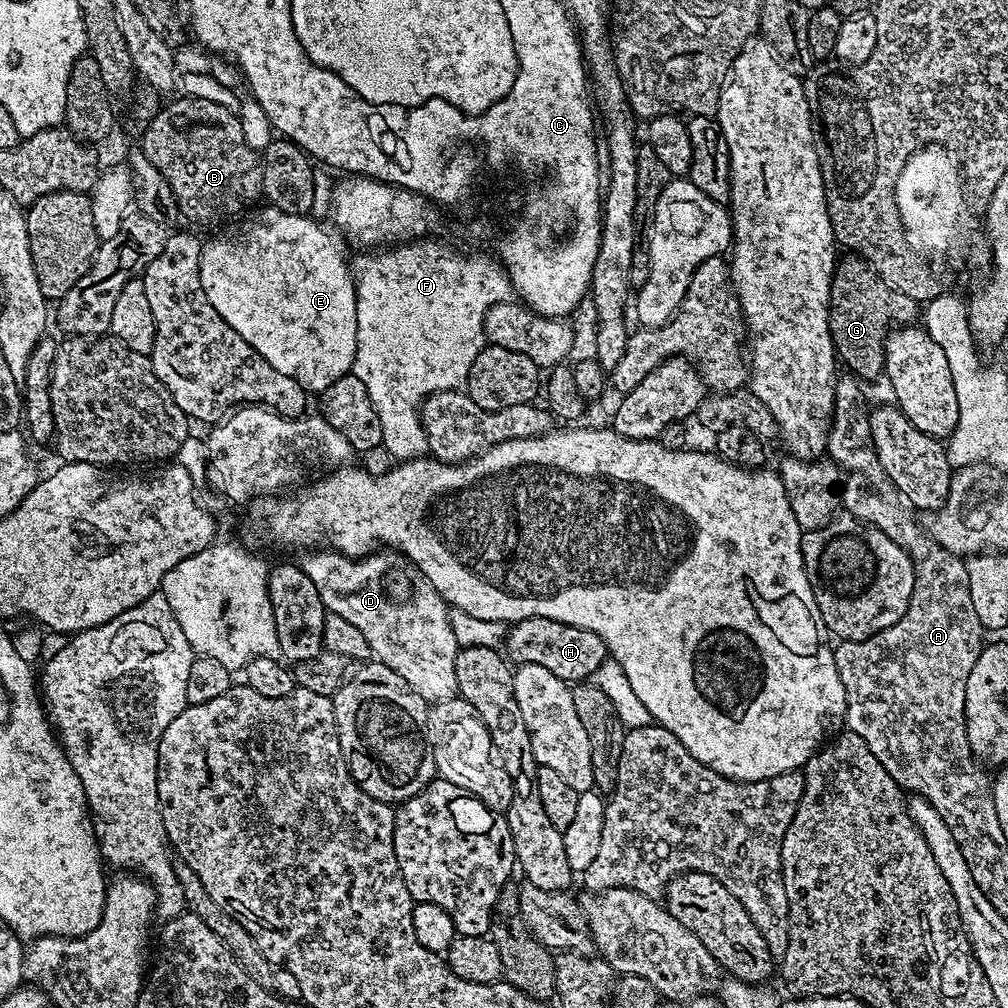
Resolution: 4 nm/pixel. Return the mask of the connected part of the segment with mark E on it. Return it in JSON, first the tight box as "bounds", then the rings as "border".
{"bounds":[201,207,356,394],"border":[[[263,207],[249,211],[243,218],[212,234],[217,236],[201,243],[202,290],[206,290],[210,306],[214,306],[225,322],[238,330],[238,334],[242,334],[242,338],[246,338],[246,342],[250,342],[250,346],[254,346],[278,374],[294,378],[305,393],[319,394],[326,390],[326,386],[338,382],[338,378],[349,375],[354,362],[356,281],[352,279],[350,260],[344,257],[343,246],[318,221],[312,220],[316,218]]]}

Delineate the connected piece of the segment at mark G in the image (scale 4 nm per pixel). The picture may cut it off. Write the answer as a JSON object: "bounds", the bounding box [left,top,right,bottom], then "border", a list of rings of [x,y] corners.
{"bounds":[828,254,922,381],"border":[[[848,254],[837,263],[832,273],[832,289],[828,303],[828,325],[832,344],[841,365],[861,381],[872,380],[884,371],[884,337],[886,330],[917,323],[922,308],[917,300],[892,288],[855,254]]]}

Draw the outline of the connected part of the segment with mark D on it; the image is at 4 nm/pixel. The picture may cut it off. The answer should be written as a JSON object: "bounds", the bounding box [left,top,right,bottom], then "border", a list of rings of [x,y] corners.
{"bounds":[299,550,458,705],"border":[[[308,550],[299,557],[302,571],[314,582],[325,609],[346,619],[366,638],[371,655],[394,674],[398,674],[429,705],[446,702],[458,696],[456,654],[458,645],[448,621],[449,605],[430,586],[426,577],[412,567],[401,554],[391,550],[377,550],[370,556],[353,558],[331,550]]]}

